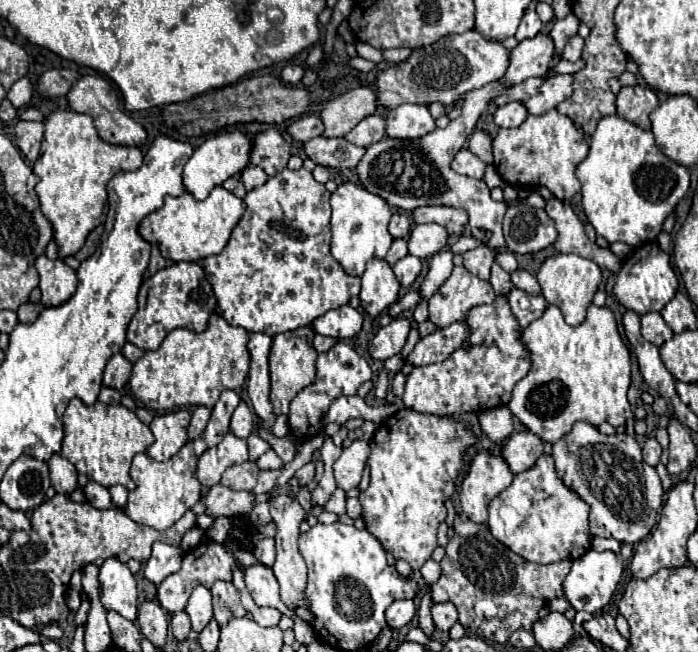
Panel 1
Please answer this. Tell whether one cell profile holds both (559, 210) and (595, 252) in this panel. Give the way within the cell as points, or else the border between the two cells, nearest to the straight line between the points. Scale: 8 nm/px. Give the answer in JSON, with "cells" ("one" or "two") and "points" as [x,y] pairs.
{"cells":"one","points":[[585,251]]}

